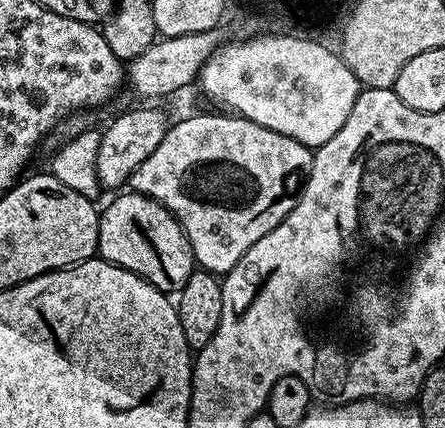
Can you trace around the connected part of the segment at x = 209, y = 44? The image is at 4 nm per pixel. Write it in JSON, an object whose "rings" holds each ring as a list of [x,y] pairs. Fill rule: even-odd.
{"rings":[[[220,30],[207,33],[187,33],[187,37],[171,37],[170,39],[158,38],[147,49],[147,53],[141,53],[139,57],[128,60],[127,83],[133,86],[133,91],[141,101],[157,101],[164,95],[173,95],[181,91],[189,82],[200,76],[202,67],[217,54],[222,46],[223,38]]]}

